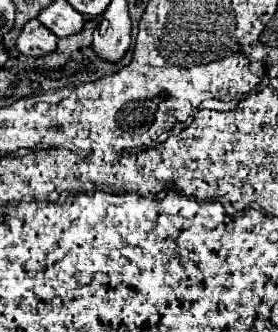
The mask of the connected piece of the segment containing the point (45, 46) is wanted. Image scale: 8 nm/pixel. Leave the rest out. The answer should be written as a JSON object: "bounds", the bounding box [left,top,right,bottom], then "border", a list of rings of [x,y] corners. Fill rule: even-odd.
{"bounds":[17,20,57,58],"border":[[[29,20],[17,38],[17,48],[31,58],[41,58],[43,54],[51,54],[55,46],[57,46],[57,36],[51,30],[47,30],[39,20]]]}

